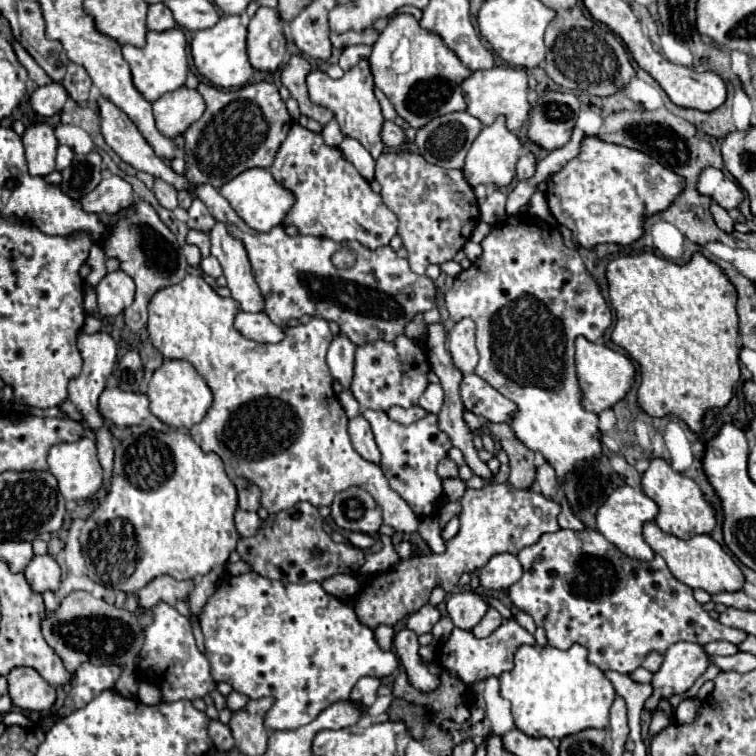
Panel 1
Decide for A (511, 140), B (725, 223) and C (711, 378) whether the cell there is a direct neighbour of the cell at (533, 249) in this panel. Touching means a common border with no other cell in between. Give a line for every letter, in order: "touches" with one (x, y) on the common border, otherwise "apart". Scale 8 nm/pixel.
A: apart
B: apart
C: touches (612, 311)

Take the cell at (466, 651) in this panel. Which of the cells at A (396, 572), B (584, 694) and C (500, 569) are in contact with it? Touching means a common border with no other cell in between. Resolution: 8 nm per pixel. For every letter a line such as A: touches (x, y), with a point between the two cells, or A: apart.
A: apart
B: touches (513, 657)
C: apart

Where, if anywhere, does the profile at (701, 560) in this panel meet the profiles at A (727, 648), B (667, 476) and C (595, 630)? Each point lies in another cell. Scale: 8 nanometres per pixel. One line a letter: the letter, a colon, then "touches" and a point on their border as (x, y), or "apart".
A: apart
B: touches (676, 535)
C: touches (672, 573)

